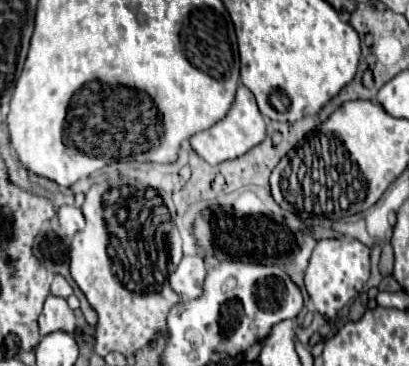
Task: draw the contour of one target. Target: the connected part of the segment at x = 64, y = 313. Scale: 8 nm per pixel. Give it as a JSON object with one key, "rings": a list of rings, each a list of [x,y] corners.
{"rings":[[[47,296],[43,312],[39,316],[41,336],[47,336],[49,332],[55,332],[55,330],[73,332],[73,326],[75,326],[75,314],[67,306],[67,300],[57,296]]]}

